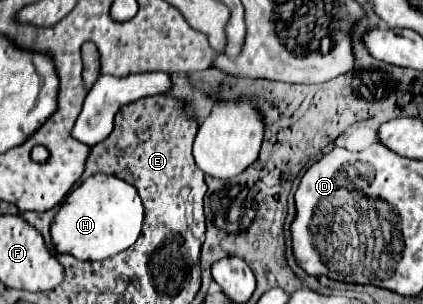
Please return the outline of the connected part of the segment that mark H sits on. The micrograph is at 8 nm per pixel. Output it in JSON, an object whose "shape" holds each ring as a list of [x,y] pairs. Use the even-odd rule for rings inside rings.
{"shape":[[[93,175],[73,189],[63,201],[51,225],[51,237],[57,253],[71,253],[77,259],[103,261],[131,247],[143,225],[141,197],[133,185],[111,175]]]}

